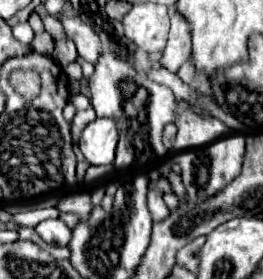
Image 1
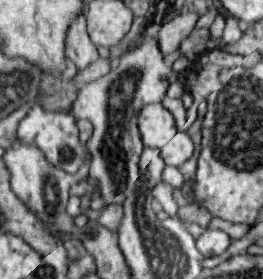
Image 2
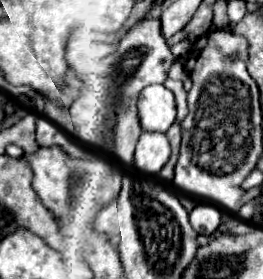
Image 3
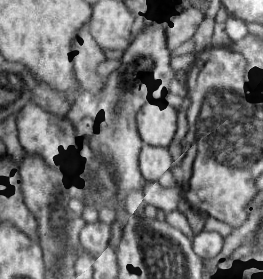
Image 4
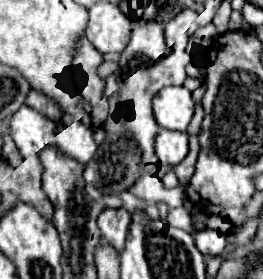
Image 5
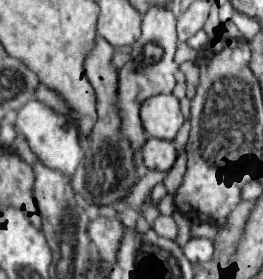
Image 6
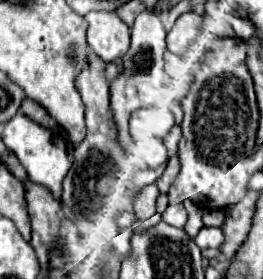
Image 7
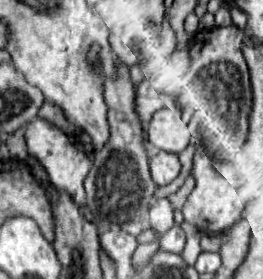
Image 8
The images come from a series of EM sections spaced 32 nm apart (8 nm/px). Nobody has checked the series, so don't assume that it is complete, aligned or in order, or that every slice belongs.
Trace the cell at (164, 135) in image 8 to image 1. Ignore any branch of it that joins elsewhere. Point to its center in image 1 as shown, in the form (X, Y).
(99, 143)

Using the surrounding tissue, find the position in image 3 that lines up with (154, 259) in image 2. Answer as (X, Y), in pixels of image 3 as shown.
(147, 236)

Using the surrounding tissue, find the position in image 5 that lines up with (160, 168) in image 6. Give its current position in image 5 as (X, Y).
(171, 160)

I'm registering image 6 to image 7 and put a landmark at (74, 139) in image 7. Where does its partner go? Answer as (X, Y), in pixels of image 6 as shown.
(85, 127)

